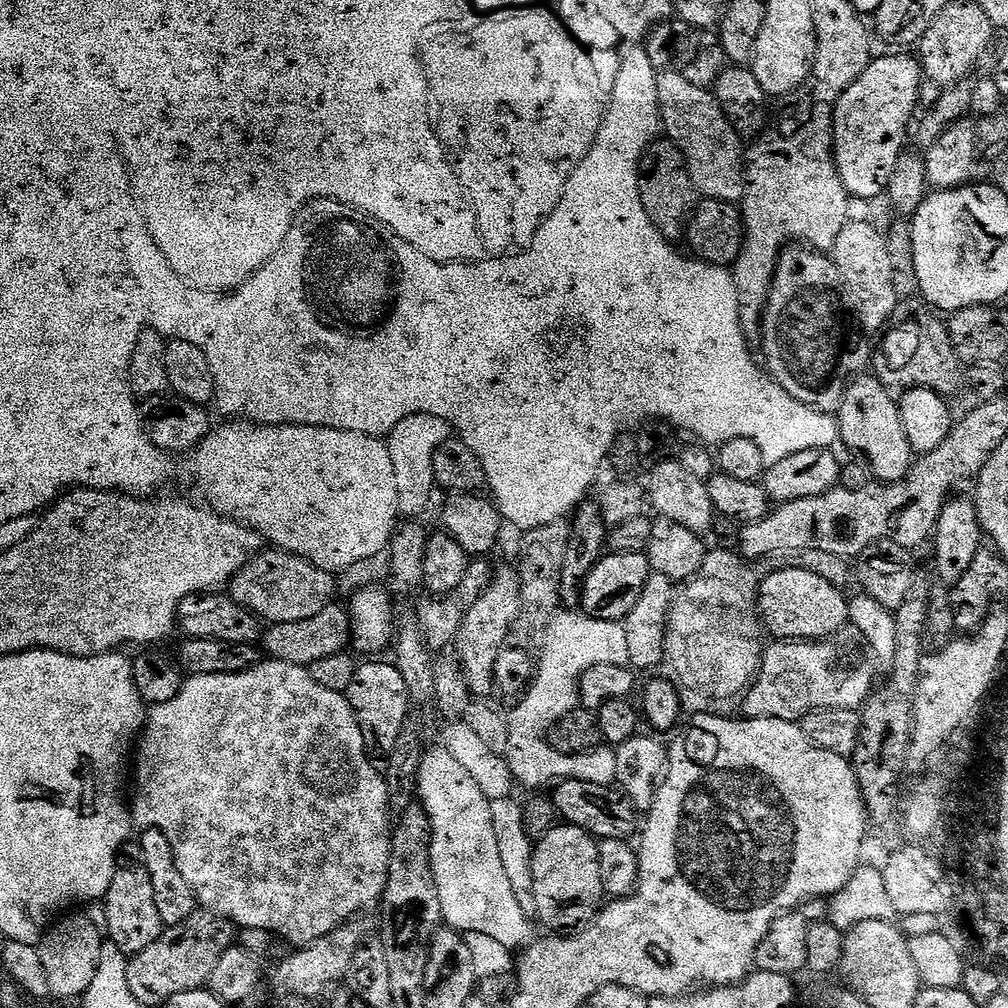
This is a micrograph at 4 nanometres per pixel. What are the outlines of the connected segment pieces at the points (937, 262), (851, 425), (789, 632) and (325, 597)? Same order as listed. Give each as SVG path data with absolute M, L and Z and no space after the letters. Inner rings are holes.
M936 190L925 196L919 210L910 220L912 225L912 264L916 267L916 280L920 283L920 292L929 300L933 309L944 314L953 314L966 308L968 296L962 288L954 286L956 276L964 282L964 272L954 266L954 226L956 220L964 218L960 198L955 190Z
M868 374L859 380L853 379L849 383L844 400L838 409L838 432L845 445L856 452L861 452L868 459L868 464L872 467L872 472L880 482L900 482L909 475L910 469L905 465L905 459L910 455L906 449L904 437L907 436L903 430L903 420L900 419L900 406L897 397L892 397L893 393L882 386L880 379L875 375Z
M787 566L781 568L781 572L772 572L768 577L765 575L758 589L760 602L767 608L765 623L769 633L777 637L805 640L835 637L835 632L850 620L850 604L848 600L844 601L844 592L835 583L808 570Z
M268 556L268 560L260 560L244 580L236 580L236 601L269 625L293 624L314 618L333 603L336 580L333 573L309 560L280 560L280 556Z

